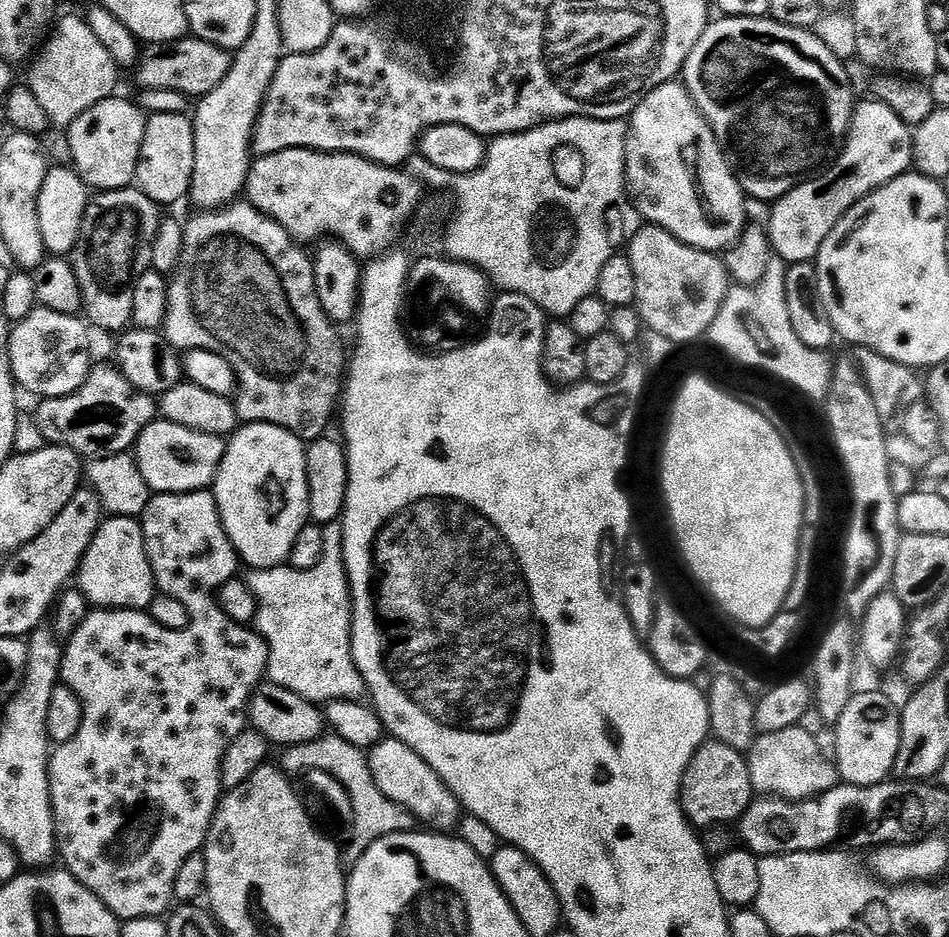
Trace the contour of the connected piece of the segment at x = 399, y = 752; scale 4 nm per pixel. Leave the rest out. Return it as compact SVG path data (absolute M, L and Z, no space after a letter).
M389 736L382 738L369 749L368 765L378 790L411 813L419 823L424 822L425 827L436 832L450 832L459 825L462 809L455 794L445 786L437 772L401 740Z

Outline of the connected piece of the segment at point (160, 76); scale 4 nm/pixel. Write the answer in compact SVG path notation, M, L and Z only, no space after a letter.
M185 38L169 44L145 47L134 73L136 72L136 80L141 84L141 89L178 91L186 97L199 98L210 94L210 90L214 90L214 86L226 78L231 65L232 56L225 48L219 48L205 40Z

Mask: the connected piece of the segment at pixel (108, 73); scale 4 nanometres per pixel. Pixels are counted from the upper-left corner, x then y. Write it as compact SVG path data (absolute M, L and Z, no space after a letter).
M81 15L60 18L35 60L26 84L55 127L68 127L86 110L115 93L120 70Z

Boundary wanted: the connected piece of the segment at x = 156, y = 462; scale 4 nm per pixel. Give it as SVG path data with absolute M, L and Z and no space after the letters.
M163 418L142 430L134 445L134 459L153 493L202 492L211 489L224 457L225 437L207 436Z

